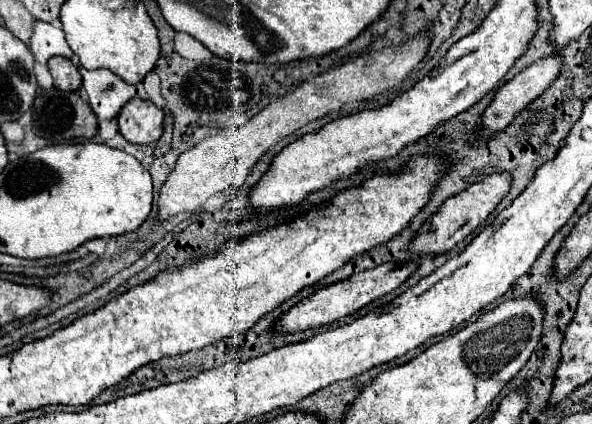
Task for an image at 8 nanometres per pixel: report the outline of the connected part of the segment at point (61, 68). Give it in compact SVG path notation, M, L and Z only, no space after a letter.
M52 57L48 61L48 69L54 77L54 87L60 91L78 91L82 85L82 75L78 67L64 57Z

